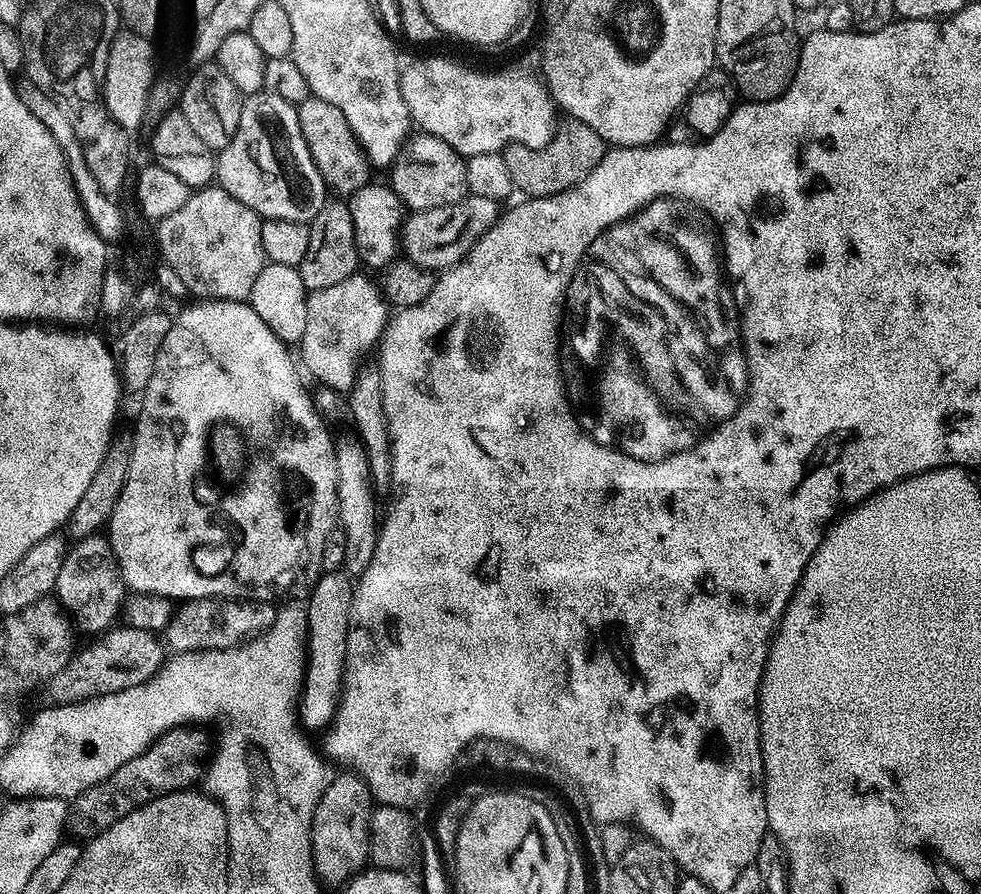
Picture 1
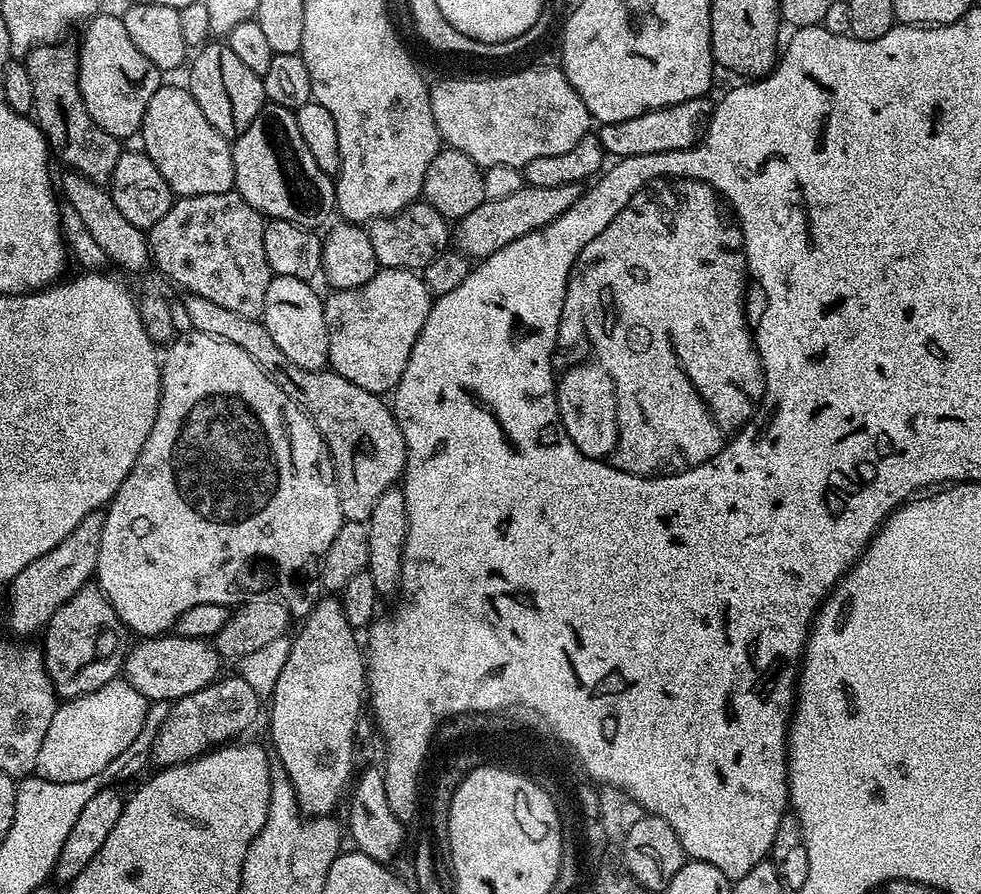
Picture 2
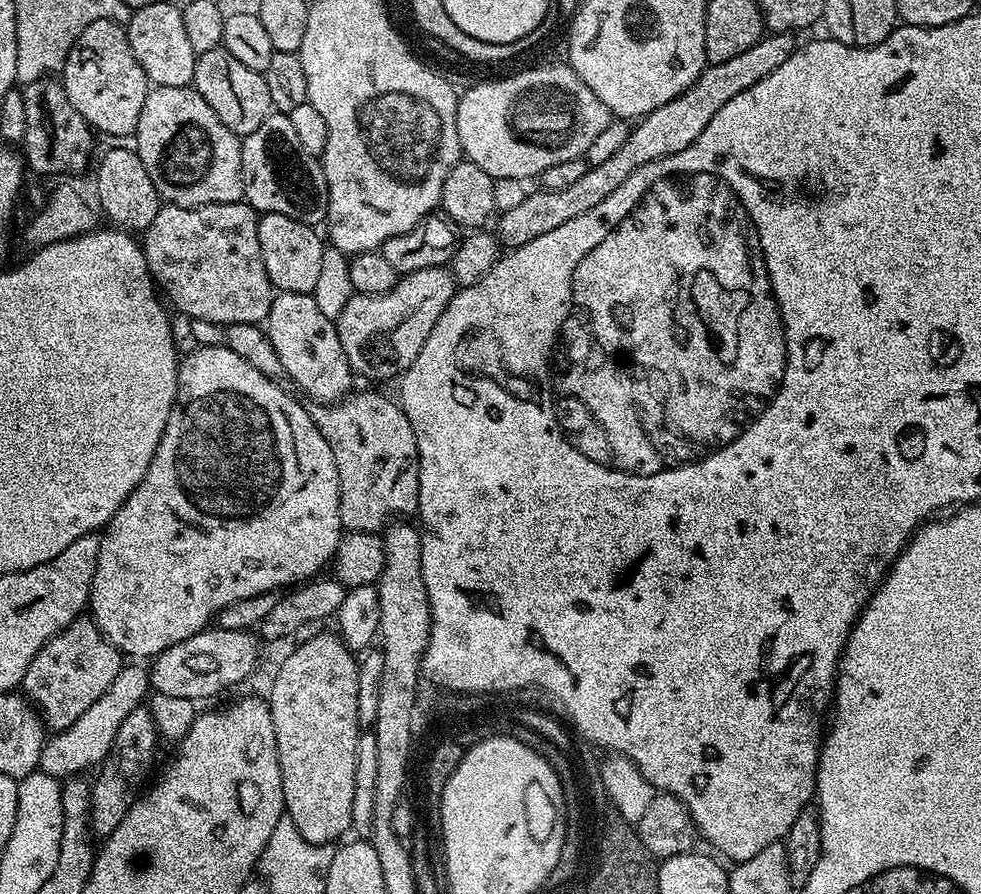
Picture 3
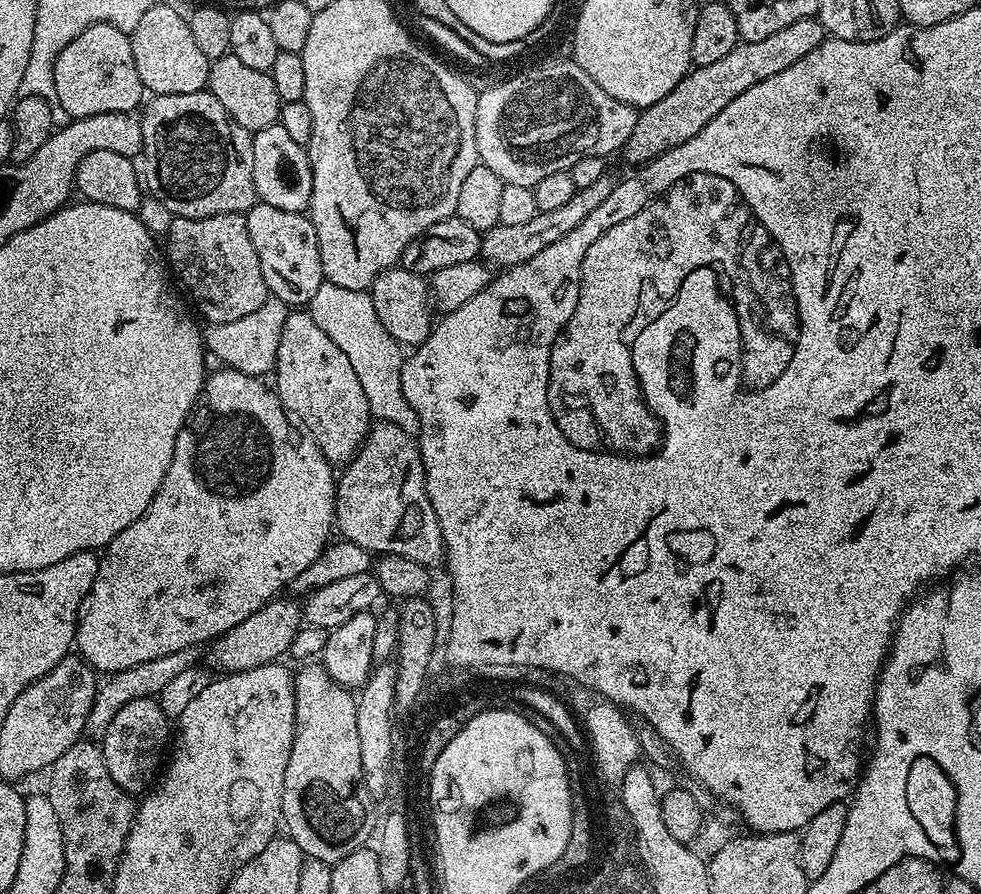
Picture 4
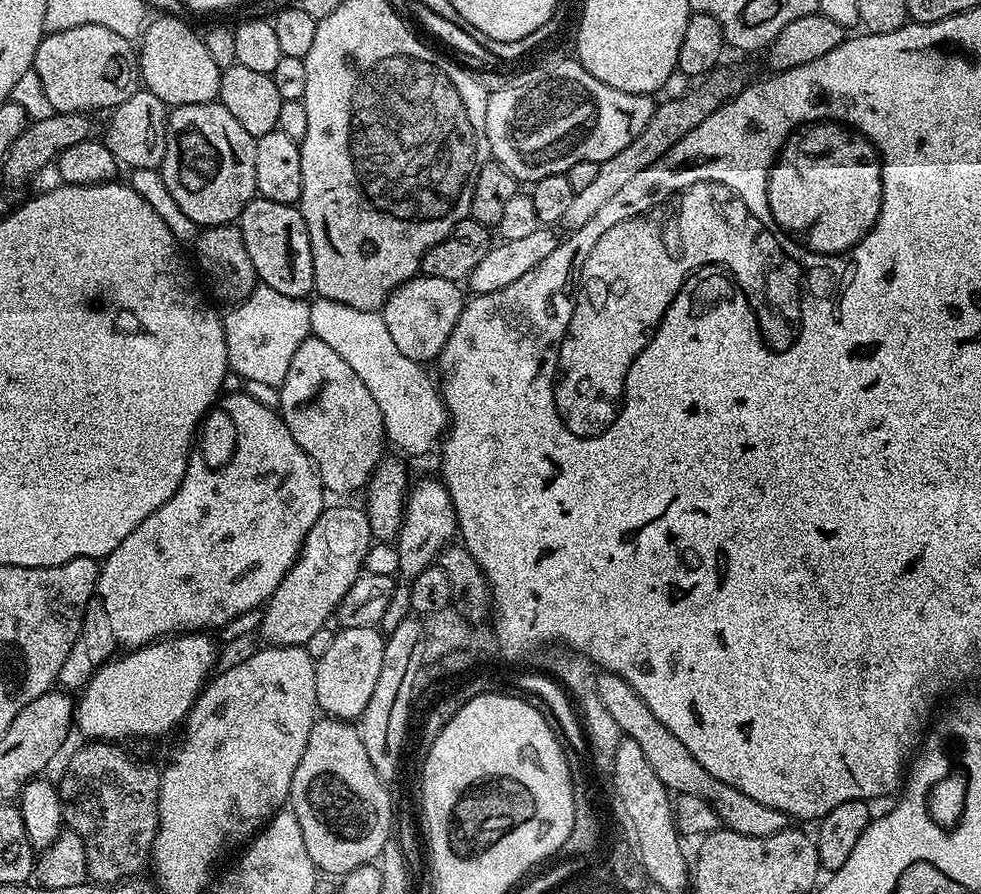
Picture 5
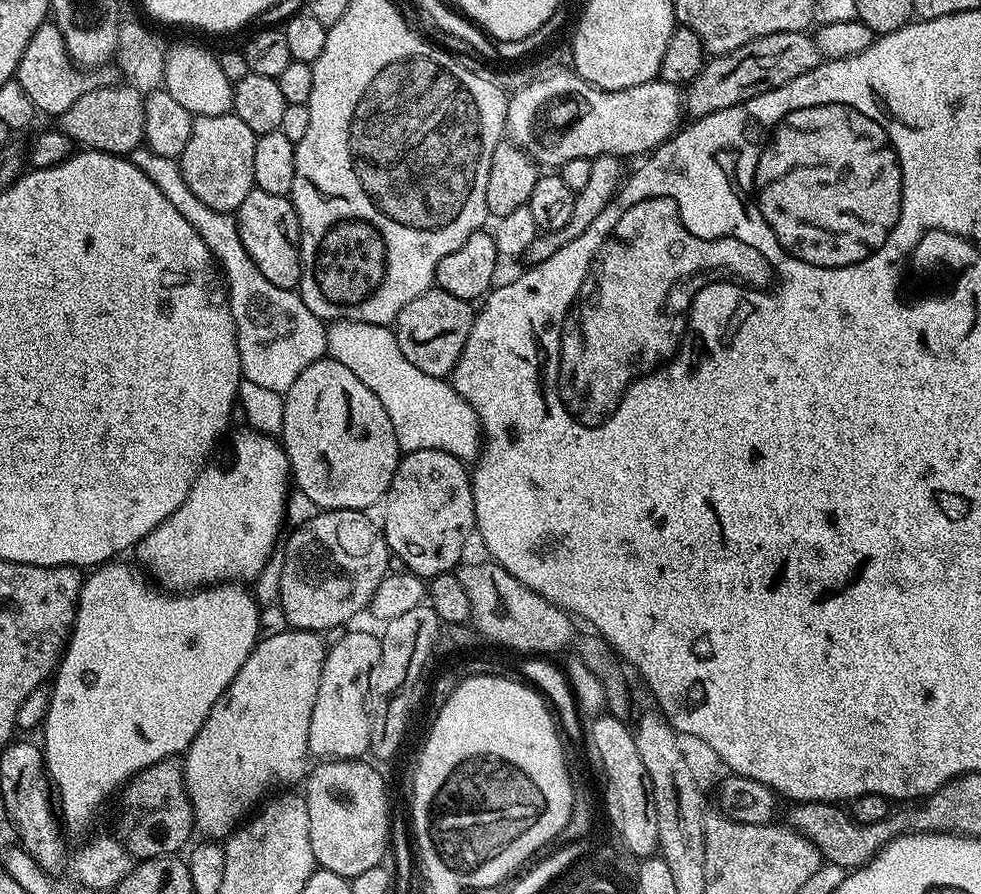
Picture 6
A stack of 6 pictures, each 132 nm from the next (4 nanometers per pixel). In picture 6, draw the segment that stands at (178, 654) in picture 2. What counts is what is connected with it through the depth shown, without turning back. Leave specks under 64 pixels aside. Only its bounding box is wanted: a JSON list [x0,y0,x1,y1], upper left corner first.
[278,508,390,634]

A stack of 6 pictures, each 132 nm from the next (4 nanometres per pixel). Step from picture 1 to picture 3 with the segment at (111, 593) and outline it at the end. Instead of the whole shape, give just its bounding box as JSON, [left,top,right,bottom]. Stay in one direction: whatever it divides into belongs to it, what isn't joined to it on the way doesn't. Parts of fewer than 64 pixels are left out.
[22,618,122,729]

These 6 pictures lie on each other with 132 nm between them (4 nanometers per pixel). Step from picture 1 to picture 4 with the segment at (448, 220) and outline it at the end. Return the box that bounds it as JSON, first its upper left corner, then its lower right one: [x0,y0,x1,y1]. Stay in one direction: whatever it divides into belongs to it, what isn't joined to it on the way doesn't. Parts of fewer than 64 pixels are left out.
[622,16,825,166]

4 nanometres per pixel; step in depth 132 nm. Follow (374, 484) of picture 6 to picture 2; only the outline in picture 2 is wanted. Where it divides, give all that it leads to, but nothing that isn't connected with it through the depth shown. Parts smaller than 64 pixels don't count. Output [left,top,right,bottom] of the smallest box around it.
[262,276,328,371]

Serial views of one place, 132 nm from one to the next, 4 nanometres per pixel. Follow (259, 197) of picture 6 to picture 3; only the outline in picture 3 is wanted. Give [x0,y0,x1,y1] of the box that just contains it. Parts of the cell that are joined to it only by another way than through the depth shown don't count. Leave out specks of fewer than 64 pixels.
[257,212,325,294]

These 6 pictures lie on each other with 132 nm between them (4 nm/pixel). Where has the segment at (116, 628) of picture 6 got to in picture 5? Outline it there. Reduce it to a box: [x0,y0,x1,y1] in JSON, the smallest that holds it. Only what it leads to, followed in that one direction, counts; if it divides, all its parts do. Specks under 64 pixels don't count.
[74,632,218,742]

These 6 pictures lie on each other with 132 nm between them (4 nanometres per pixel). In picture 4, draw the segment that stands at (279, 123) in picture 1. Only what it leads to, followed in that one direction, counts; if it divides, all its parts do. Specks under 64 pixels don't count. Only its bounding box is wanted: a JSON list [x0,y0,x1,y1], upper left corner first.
[252,122,312,213]

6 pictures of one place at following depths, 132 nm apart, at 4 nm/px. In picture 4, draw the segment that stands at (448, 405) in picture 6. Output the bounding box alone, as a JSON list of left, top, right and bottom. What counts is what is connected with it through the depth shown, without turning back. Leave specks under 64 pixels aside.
[306,282,420,434]

